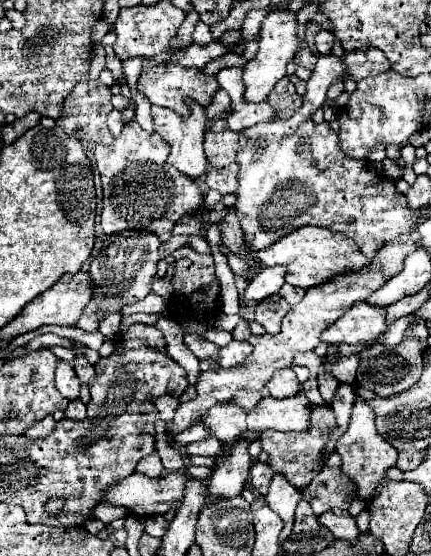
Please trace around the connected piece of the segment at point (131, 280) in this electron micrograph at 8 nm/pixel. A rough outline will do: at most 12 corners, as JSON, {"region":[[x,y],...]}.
{"region":[[130,229],[104,239],[88,265],[94,293],[76,323],[152,291],[162,241]]}

